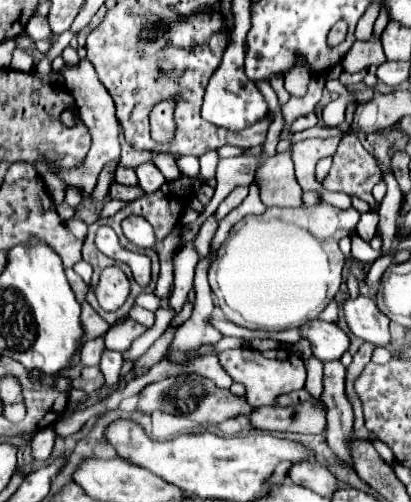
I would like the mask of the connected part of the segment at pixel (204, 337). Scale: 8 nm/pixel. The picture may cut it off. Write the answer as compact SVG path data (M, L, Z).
M209 256L201 258L195 268L195 306L193 314L187 322L183 322L173 338L173 344L169 350L195 350L203 344L217 344L223 336L221 332L209 322L211 310L213 310L213 298L211 288L207 282L207 268L209 268Z

